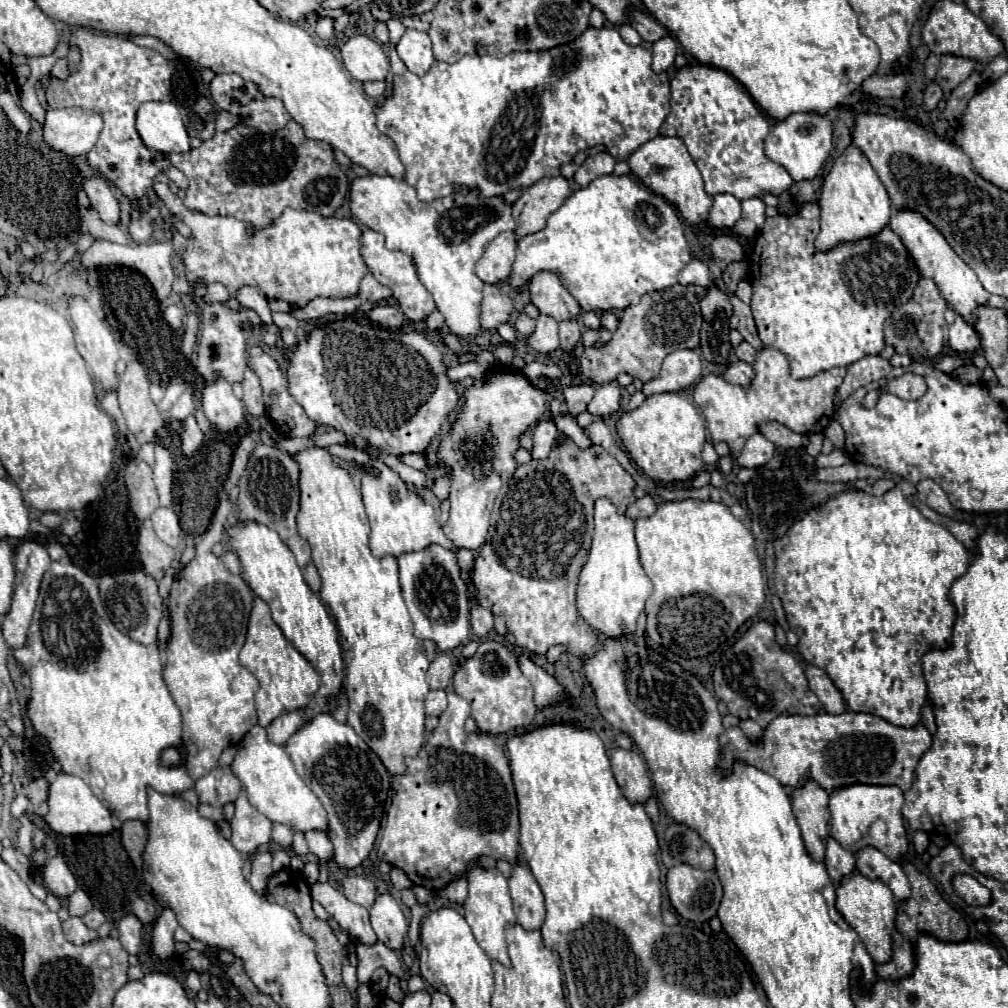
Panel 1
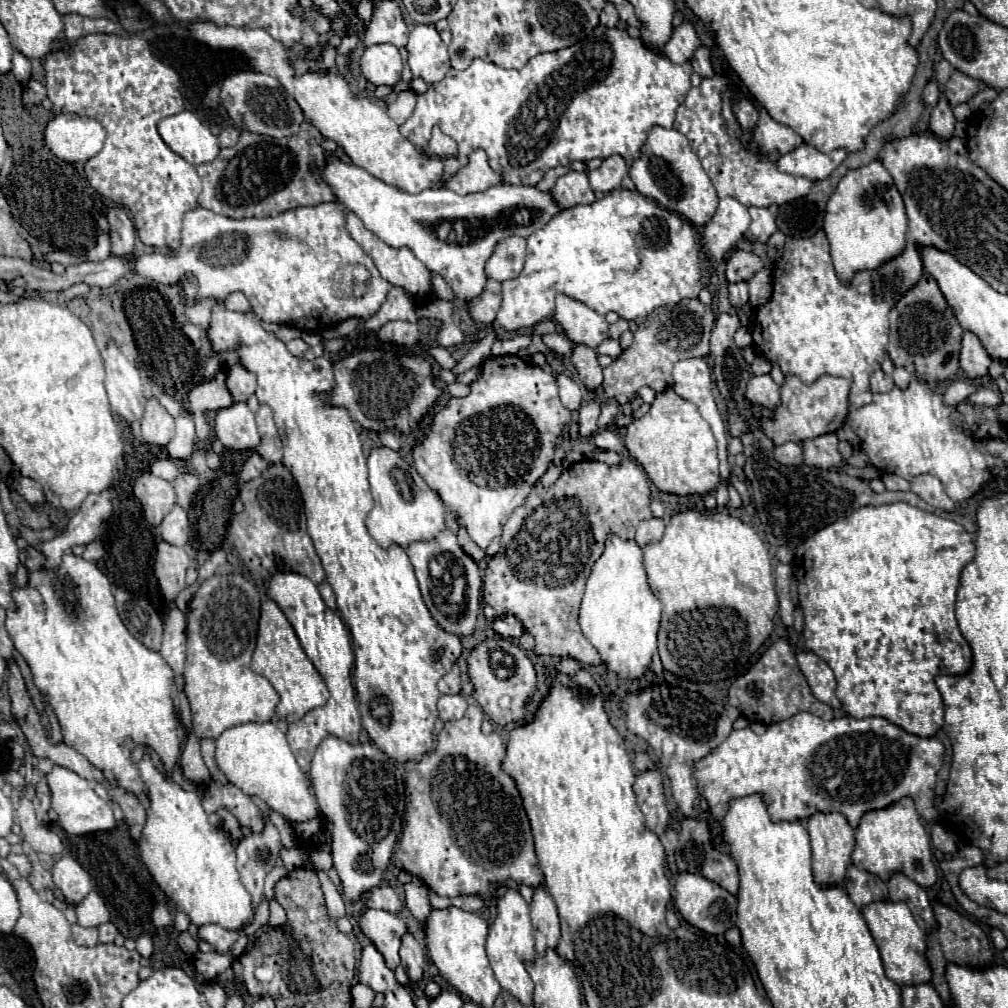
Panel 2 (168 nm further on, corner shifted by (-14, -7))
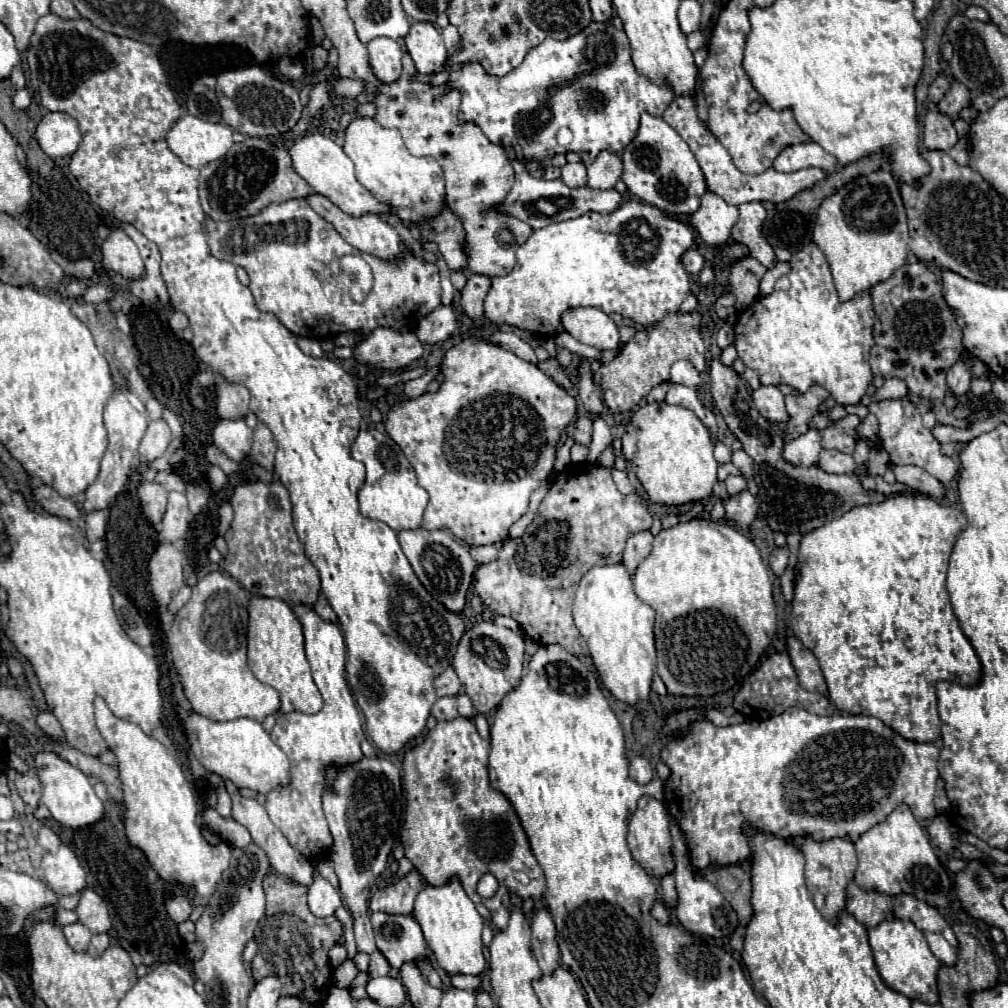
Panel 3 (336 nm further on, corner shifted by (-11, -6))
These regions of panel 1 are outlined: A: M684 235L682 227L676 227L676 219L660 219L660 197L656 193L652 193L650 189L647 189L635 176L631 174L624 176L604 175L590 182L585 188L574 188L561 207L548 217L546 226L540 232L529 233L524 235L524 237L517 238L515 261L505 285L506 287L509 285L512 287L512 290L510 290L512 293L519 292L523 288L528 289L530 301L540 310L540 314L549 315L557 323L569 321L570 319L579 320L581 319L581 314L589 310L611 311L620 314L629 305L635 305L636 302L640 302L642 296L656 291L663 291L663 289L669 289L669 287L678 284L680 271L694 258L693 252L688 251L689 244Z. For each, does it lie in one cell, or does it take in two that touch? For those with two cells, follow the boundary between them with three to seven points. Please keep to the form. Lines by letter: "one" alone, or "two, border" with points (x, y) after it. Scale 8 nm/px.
A: two, border (526, 288), (541, 270), (553, 271), (583, 311)

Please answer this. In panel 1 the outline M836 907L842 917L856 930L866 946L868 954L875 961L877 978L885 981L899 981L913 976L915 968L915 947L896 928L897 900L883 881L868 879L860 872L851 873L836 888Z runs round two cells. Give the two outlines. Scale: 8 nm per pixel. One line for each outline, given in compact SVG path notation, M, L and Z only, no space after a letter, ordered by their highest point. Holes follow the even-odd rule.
M860 872L851 873L836 888L836 907L842 917L856 930L875 964L888 962L893 955L892 932L896 928L897 900L883 881L868 879Z
M897 930L892 932L893 955L888 962L875 964L877 978L885 981L899 981L913 976L915 968L915 947Z

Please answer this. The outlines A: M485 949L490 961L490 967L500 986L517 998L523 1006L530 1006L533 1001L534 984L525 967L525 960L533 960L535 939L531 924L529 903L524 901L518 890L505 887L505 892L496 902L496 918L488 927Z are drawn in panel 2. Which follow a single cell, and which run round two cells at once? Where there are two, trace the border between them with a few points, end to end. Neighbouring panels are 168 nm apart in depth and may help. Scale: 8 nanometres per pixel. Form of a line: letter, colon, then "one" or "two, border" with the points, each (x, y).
A: one

